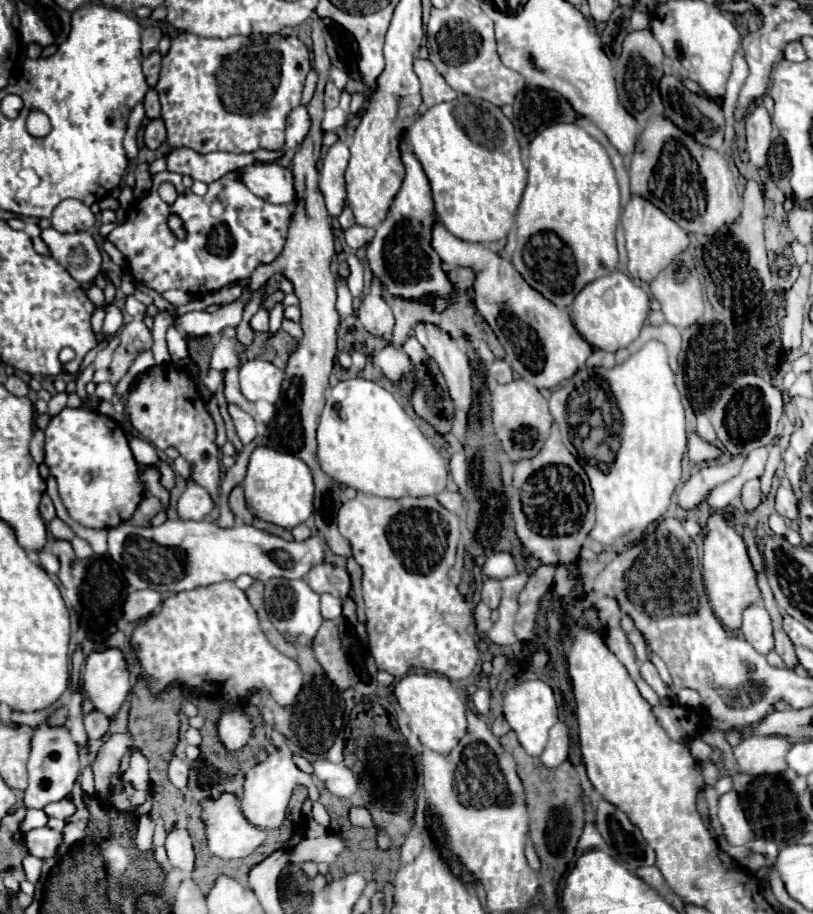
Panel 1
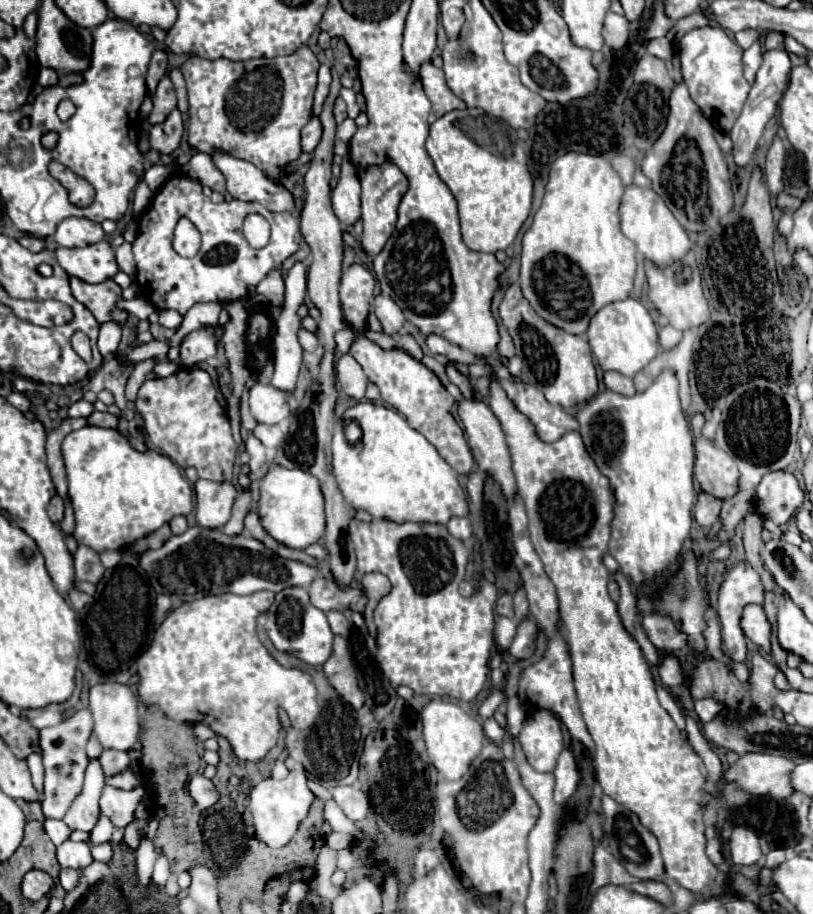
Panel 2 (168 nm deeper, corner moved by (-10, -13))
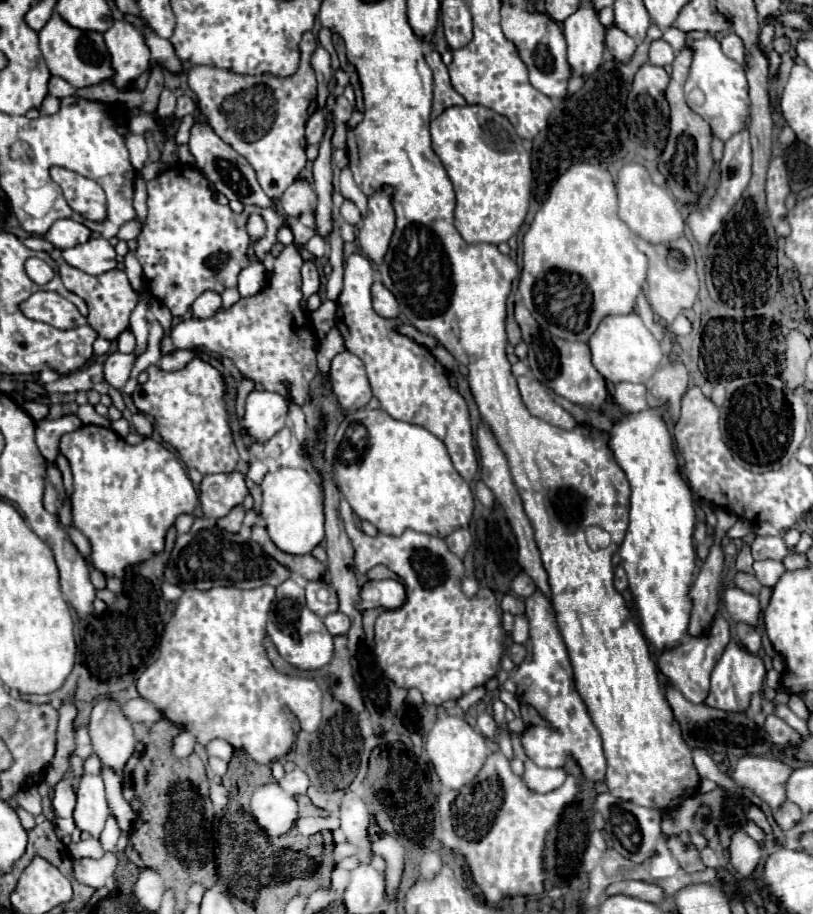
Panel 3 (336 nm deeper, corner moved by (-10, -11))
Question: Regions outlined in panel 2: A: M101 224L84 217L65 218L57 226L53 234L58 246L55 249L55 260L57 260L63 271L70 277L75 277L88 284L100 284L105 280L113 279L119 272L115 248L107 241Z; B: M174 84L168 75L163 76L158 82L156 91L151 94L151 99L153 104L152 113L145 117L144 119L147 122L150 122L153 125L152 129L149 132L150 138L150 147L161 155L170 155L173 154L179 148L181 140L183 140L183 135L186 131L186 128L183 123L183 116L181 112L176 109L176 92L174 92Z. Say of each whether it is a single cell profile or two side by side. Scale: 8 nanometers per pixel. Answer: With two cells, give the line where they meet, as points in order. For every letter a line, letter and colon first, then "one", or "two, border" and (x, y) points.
A: two, border (105, 238), (83, 247), (64, 247), (58, 245)
B: two, border (175, 109), (164, 120), (153, 126)

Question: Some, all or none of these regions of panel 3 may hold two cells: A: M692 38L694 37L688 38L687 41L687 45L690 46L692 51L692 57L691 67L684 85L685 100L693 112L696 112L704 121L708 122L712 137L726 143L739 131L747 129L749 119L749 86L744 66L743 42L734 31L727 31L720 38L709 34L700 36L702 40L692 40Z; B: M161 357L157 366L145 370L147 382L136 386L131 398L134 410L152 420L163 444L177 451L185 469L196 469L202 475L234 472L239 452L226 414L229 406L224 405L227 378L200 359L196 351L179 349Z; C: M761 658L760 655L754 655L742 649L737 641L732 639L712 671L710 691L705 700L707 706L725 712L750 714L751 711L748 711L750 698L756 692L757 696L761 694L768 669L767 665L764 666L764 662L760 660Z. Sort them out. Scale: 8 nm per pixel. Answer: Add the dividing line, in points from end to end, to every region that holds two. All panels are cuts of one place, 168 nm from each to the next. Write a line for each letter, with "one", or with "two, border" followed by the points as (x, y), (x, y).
A: two, border (719, 38), (721, 51), (743, 64)
B: two, border (196, 356), (184, 367), (174, 371), (165, 371), (157, 366)
C: one

